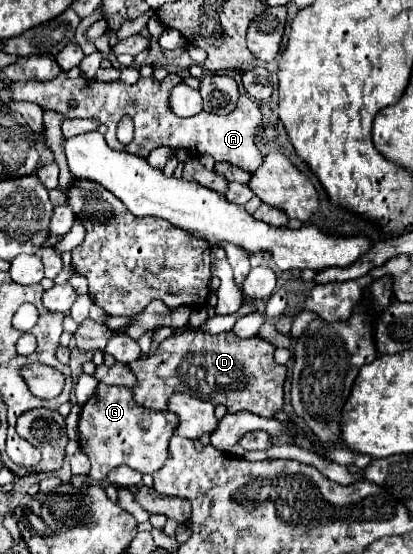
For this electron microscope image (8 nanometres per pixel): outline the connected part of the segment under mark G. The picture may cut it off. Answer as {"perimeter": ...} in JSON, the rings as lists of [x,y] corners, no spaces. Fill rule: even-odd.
{"perimeter":[[[99,382],[95,394],[85,402],[79,416],[79,446],[89,456],[89,476],[97,482],[105,480],[107,472],[121,464],[141,474],[153,474],[165,464],[167,446],[177,424],[177,414],[157,412],[137,404],[131,388]]]}

